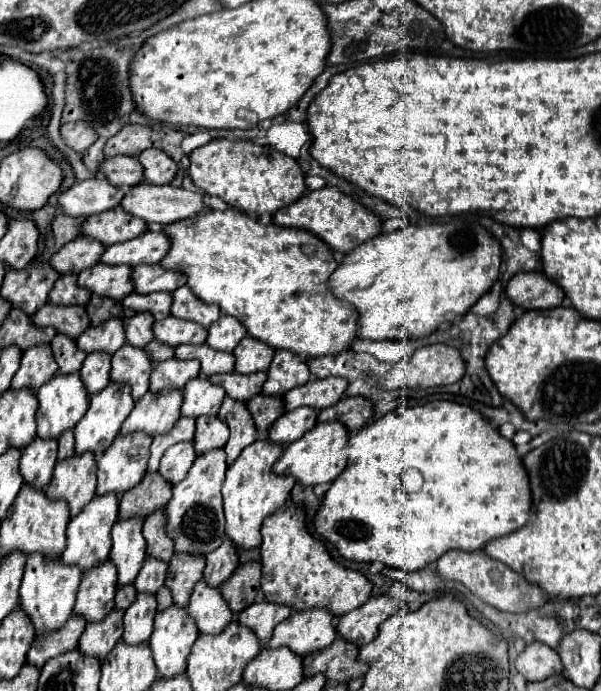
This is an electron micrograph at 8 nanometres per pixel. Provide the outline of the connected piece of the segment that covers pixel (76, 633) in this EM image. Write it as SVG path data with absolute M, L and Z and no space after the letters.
M72 615L72 619L54 635L48 637L36 637L30 651L28 651L28 663L42 669L46 661L52 657L58 657L62 653L74 651L78 647L78 641L84 631L84 621Z

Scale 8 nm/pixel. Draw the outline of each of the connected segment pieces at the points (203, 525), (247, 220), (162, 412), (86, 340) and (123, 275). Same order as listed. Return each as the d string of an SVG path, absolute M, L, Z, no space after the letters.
M222 449L198 455L184 481L174 485L172 499L164 507L166 533L174 539L176 553L202 555L218 549L224 539L224 513L222 513L222 483L226 473L226 455Z
M210 209L204 215L170 223L164 235L170 239L170 251L160 265L184 273L200 301L214 303L224 315L236 317L250 337L302 357L340 353L356 337L356 311L326 287L338 263L316 235L264 225L236 209Z
M160 391L146 393L126 417L122 425L122 435L130 433L146 433L150 437L166 435L180 419L182 393L180 391Z
M108 319L98 327L88 327L88 331L84 331L76 339L76 345L80 351L86 351L86 353L102 351L108 355L114 355L124 343L126 339L124 339L124 327L120 319Z
M96 263L94 267L90 267L78 275L78 287L88 289L92 295L122 301L126 295L132 293L130 273L132 273L132 269L124 267L124 265L108 267L104 263Z

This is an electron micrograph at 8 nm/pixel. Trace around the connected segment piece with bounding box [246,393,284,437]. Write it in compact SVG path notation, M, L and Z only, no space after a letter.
M254 395L254 399L250 399L246 403L252 419L254 419L254 425L256 425L256 431L262 433L262 437L266 435L266 429L284 413L284 407L282 407L282 397L270 397L270 395Z

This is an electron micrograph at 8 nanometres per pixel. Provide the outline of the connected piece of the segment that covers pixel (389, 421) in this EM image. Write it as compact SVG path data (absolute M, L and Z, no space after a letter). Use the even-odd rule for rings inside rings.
M430 401L418 407L398 407L386 417L364 425L348 439L344 451L348 463L326 491L314 517L314 529L348 561L380 561L388 567L418 571L436 563L438 557L450 549L482 549L484 543L516 531L530 517L528 475L512 441L500 437L500 433L468 405ZM408 471L422 475L420 487L410 487L410 477L402 477L402 473Z

